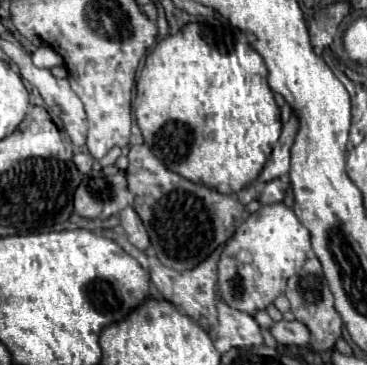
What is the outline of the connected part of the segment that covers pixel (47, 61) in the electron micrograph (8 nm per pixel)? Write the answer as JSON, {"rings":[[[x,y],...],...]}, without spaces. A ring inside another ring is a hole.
{"rings":[[[38,47],[34,49],[32,53],[32,63],[36,67],[42,67],[42,69],[50,69],[50,67],[56,67],[56,65],[62,65],[62,57],[50,49],[50,47]]]}

